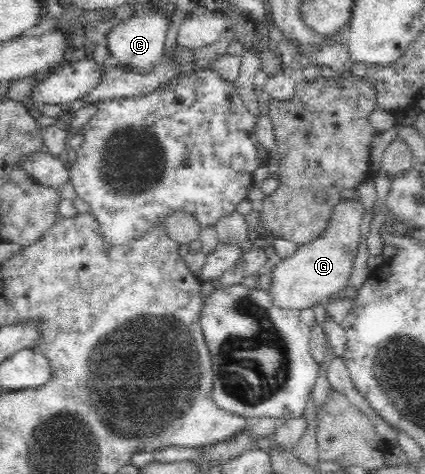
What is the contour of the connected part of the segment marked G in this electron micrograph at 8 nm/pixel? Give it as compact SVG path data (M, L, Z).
M342 199L335 205L331 220L320 237L301 244L292 257L280 259L270 272L271 283L266 291L272 306L300 312L301 309L311 309L346 287L361 242L360 225L364 213L366 209L362 199Z

